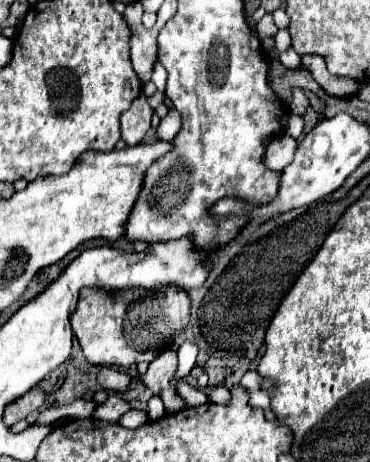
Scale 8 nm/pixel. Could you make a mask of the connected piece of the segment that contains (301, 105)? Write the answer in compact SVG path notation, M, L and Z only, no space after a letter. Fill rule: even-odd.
M292 88L293 99L290 104L290 109L293 113L303 115L306 109L310 106L309 99L304 94L305 91L300 88Z

